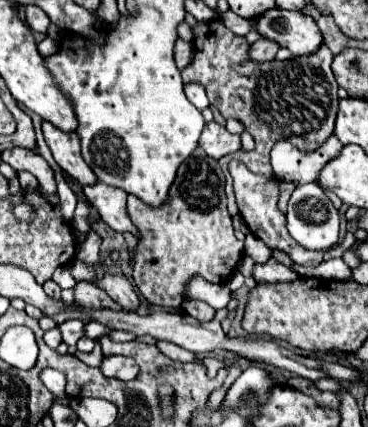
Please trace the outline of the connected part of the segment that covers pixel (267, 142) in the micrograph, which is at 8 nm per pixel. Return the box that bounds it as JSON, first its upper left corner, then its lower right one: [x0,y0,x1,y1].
[183,19,339,216]

